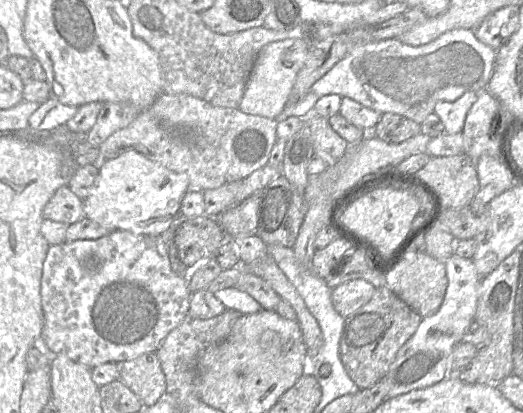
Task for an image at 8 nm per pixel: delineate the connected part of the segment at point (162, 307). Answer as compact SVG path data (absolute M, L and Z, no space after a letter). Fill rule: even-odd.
M112 231L107 235L93 240L64 241L51 245L43 264L41 278L41 300L43 309L42 338L54 355L63 355L71 360L94 368L107 362L123 363L145 353L157 352L167 335L177 327L188 314L192 292L189 290L184 277L175 273L171 267L166 243L163 235L150 236L134 234L129 231Z

